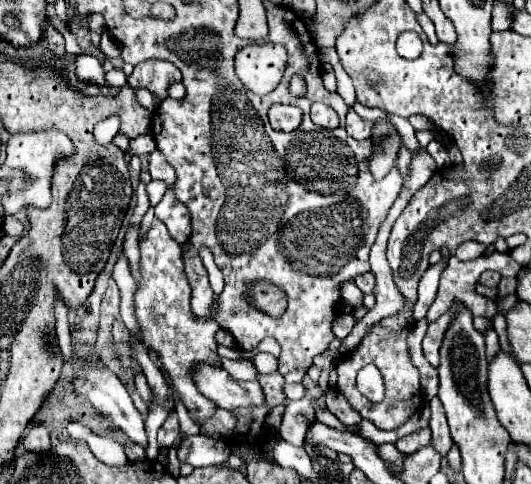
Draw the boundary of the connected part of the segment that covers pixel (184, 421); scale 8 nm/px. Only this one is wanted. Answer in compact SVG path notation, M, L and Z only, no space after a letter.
M176 401L175 409L178 415L180 432L185 436L199 434L200 427L190 419L184 404L180 401Z

